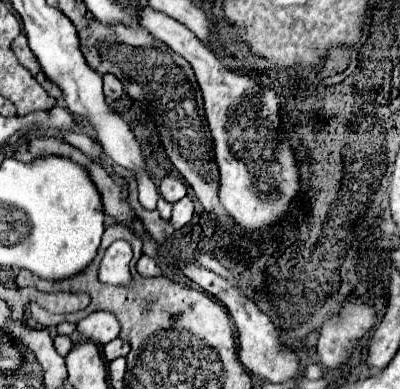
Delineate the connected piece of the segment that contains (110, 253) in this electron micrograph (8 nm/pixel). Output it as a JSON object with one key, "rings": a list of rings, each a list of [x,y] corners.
{"rings":[[[117,240],[110,244],[98,270],[98,278],[106,284],[128,284],[130,270],[128,262],[132,258],[132,250],[125,240]]]}

